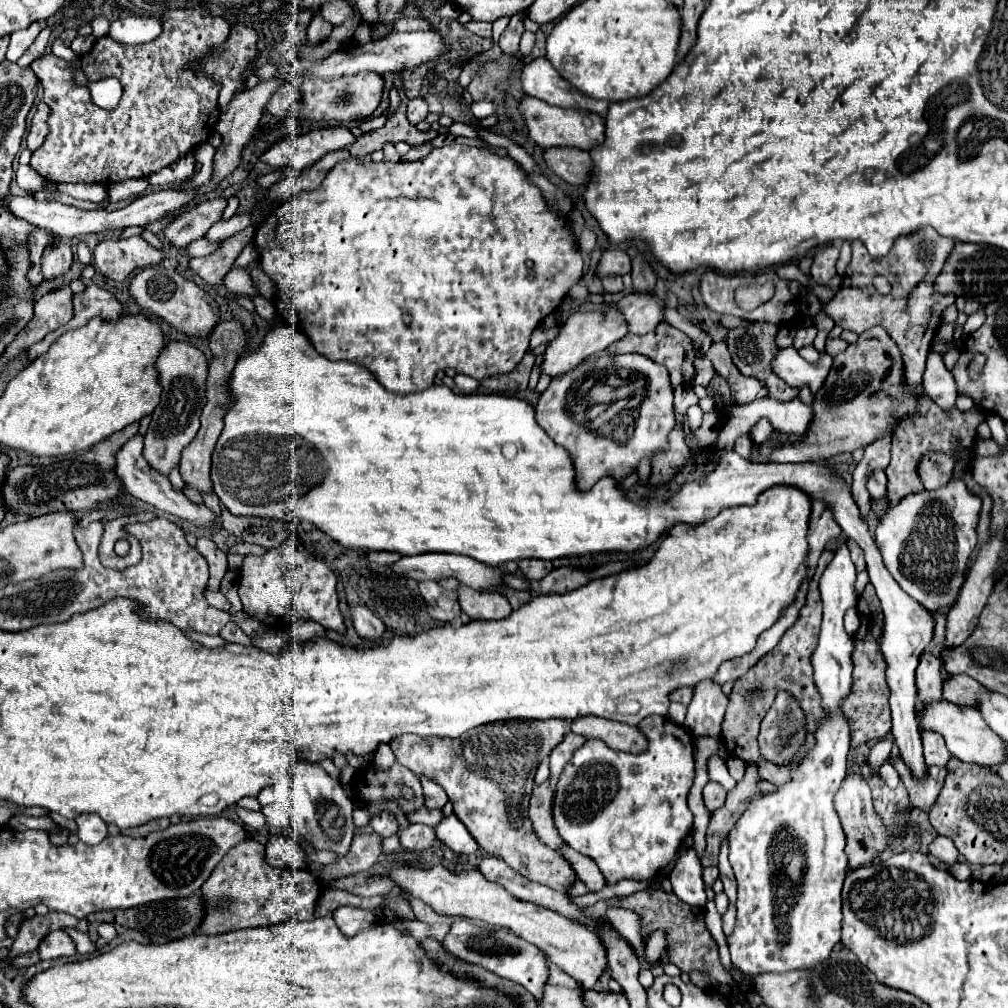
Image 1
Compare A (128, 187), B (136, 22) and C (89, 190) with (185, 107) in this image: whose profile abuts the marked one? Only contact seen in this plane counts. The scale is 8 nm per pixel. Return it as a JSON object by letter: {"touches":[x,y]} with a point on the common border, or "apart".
{"A":{"touches":[126,179]},"B":{"touches":[138,43]},"C":{"touches":[83,183]}}

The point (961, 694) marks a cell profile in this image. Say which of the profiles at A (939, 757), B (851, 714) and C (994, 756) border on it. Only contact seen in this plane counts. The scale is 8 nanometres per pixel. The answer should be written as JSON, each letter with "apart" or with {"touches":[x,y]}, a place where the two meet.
{"A":"apart","B":"apart","C":{"touches":[957,704]}}

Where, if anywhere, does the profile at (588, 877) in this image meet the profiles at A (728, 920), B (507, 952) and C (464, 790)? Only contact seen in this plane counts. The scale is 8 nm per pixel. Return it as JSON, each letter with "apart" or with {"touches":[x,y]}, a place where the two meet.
{"A":"apart","B":"apart","C":{"touches":[569,864]}}

